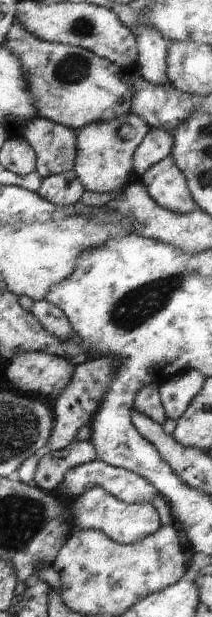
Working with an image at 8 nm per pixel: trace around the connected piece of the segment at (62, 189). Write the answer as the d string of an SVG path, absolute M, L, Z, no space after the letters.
M71 170L44 178L36 192L53 205L69 205L80 201L85 190L74 170Z

